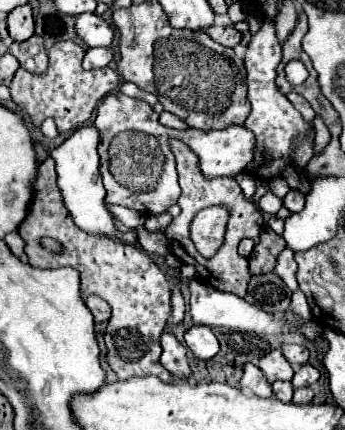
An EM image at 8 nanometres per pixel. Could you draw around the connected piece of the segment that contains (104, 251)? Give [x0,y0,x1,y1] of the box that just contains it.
[18,159,174,383]

